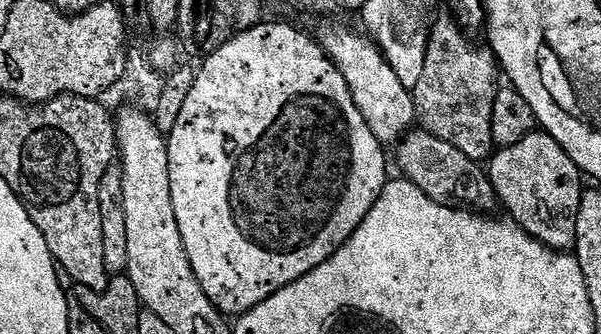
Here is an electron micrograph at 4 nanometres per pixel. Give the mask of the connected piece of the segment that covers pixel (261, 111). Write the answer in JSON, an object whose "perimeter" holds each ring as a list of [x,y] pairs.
{"perimeter":[[[264,20],[259,25],[241,32],[236,38],[229,40],[221,48],[217,48],[217,52],[206,55],[202,62],[203,67],[198,67],[193,88],[189,92],[189,97],[185,99],[185,108],[181,108],[181,116],[177,116],[177,124],[173,124],[173,128],[166,135],[167,151],[169,152],[169,184],[171,185],[171,195],[173,196],[173,212],[177,212],[177,228],[181,228],[181,240],[185,244],[185,252],[189,256],[189,264],[193,268],[193,272],[205,292],[205,296],[209,296],[209,300],[219,309],[220,314],[238,316],[248,314],[254,306],[261,304],[261,300],[269,300],[269,296],[273,296],[281,288],[301,280],[301,276],[314,272],[318,266],[325,264],[325,260],[332,258],[351,239],[353,232],[357,232],[357,228],[365,220],[365,216],[373,208],[373,204],[381,196],[383,189],[387,187],[389,181],[387,158],[383,155],[386,154],[385,147],[379,143],[377,136],[373,136],[373,132],[369,132],[369,124],[365,120],[365,116],[361,116],[345,76],[341,76],[341,72],[335,67],[334,60],[323,51],[323,47],[319,45],[318,41],[312,35],[310,38],[305,31],[298,30],[297,27],[290,26],[287,22]]]}

